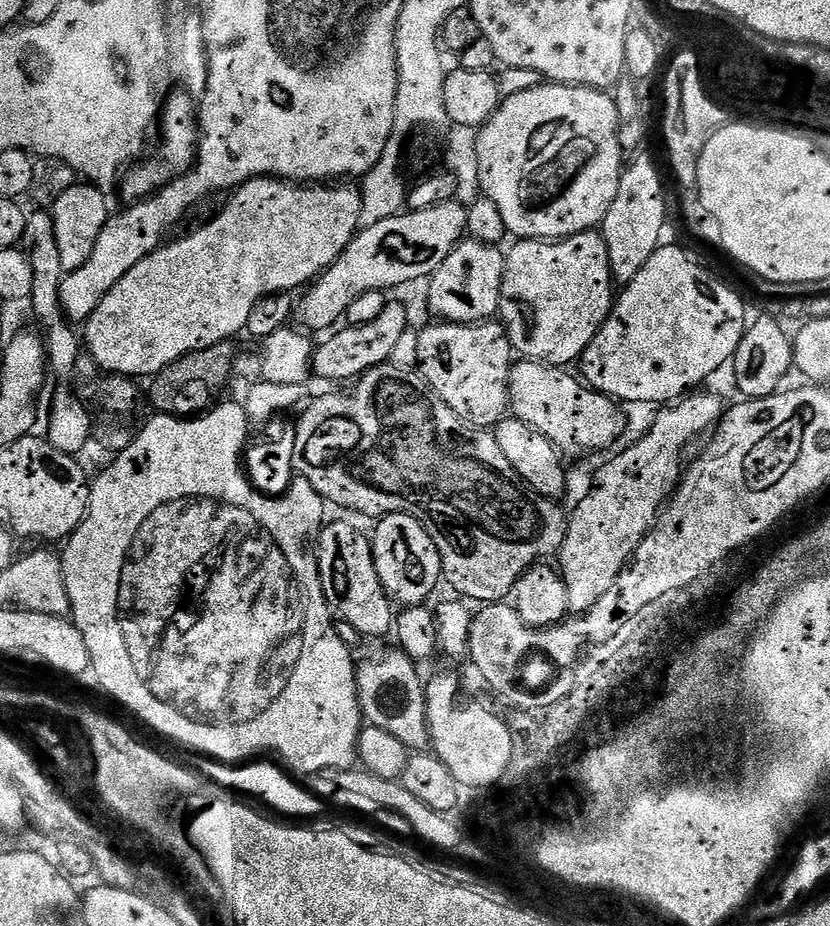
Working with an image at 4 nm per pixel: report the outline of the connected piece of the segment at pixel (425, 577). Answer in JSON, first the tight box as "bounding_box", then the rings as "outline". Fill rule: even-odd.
{"bounding_box":[370,512,442,606],"outline":[[[391,512],[389,516],[379,517],[375,524],[376,533],[370,536],[372,557],[389,600],[400,606],[423,605],[424,599],[435,590],[436,583],[442,580],[440,555],[438,546],[434,546],[434,538],[430,538],[422,522],[410,514]]]}

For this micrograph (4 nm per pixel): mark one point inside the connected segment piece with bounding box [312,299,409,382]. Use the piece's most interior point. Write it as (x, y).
(347, 355)

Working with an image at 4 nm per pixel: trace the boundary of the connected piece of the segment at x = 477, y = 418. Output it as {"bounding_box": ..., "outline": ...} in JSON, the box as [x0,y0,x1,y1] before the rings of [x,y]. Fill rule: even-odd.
{"bounding_box":[418,322,514,429],"outline":[[[432,322],[419,329],[419,335],[418,371],[434,394],[472,427],[495,429],[510,408],[508,376],[514,363],[514,349],[503,323]]]}

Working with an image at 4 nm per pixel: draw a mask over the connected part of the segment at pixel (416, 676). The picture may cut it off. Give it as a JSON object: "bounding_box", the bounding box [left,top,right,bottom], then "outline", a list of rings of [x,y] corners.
{"bounding_box":[356,646,429,754],"outline":[[[398,646],[385,652],[376,652],[372,660],[362,663],[356,670],[356,700],[360,704],[361,717],[371,727],[386,730],[398,738],[413,753],[420,754],[429,747],[427,698],[425,681],[415,663]]]}

